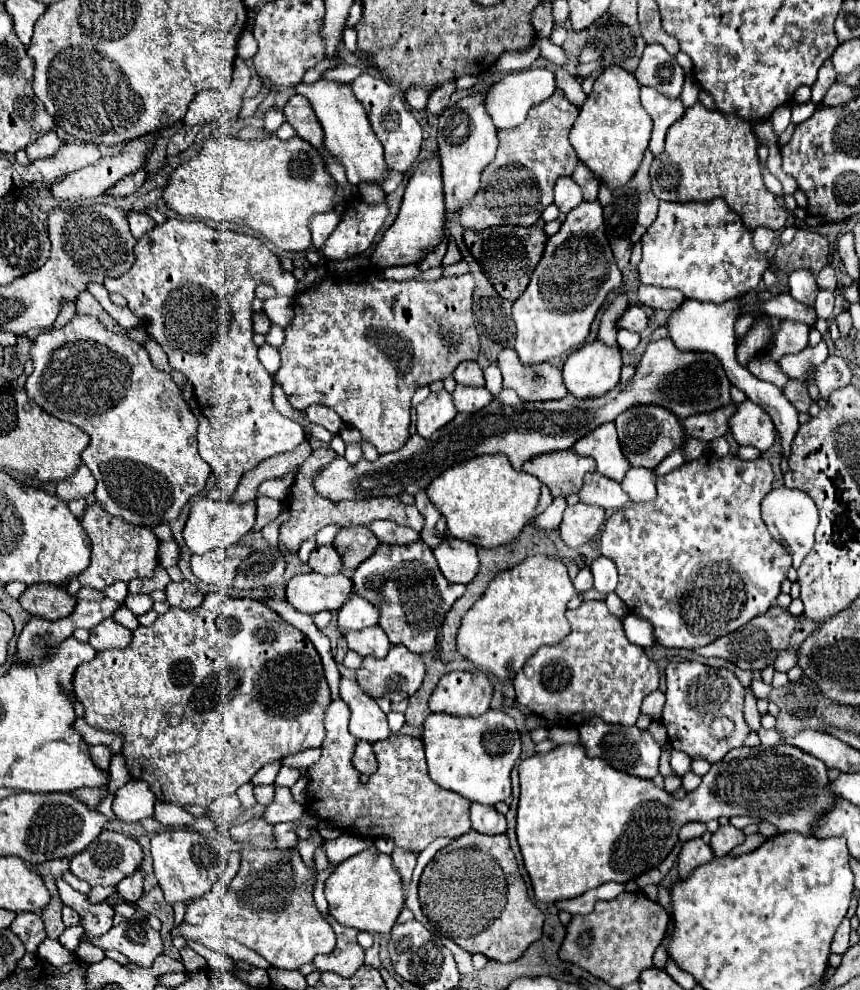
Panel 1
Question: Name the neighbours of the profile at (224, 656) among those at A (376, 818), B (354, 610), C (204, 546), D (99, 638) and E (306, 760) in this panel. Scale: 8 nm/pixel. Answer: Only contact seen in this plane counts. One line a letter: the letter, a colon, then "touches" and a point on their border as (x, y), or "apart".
A: touches (323, 724)
B: apart
C: apart
D: touches (119, 648)
E: touches (301, 751)

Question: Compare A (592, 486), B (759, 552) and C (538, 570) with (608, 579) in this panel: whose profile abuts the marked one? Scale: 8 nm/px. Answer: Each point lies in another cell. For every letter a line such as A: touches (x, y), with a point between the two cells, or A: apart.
A: apart
B: touches (616, 569)
C: apart

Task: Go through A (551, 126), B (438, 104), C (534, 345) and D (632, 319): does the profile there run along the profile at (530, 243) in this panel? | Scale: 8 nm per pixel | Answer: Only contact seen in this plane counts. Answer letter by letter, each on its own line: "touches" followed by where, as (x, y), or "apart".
A: touches (502, 224)
B: apart
C: touches (533, 270)
D: apart

